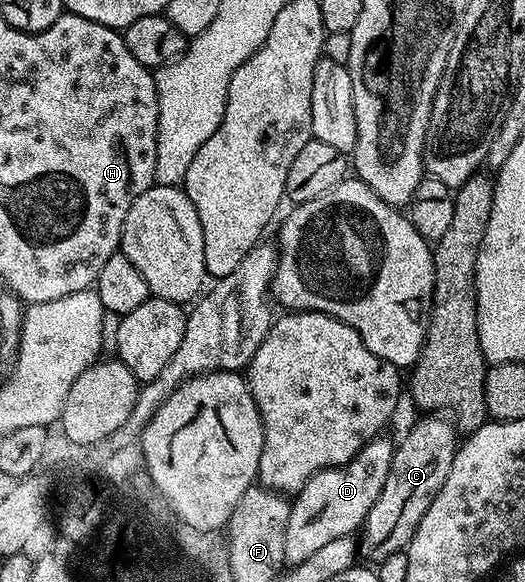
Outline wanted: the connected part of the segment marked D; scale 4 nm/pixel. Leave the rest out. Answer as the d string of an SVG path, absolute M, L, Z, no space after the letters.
M386 438L371 439L356 453L354 459L316 473L293 496L284 543L287 564L308 561L308 557L319 552L324 545L336 541L336 537L354 535L365 523L372 505L376 505L380 497L380 489L384 489L384 481L388 481L396 443Z

